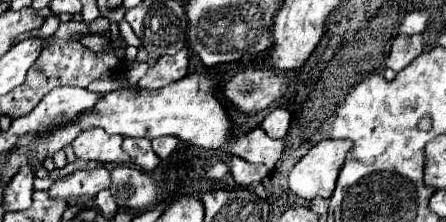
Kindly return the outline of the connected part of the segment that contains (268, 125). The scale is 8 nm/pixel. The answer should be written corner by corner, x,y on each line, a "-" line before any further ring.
275,109
263,119
261,129
273,139
281,139
281,137
285,137
285,133
289,129
289,121
291,121
291,115
285,109

